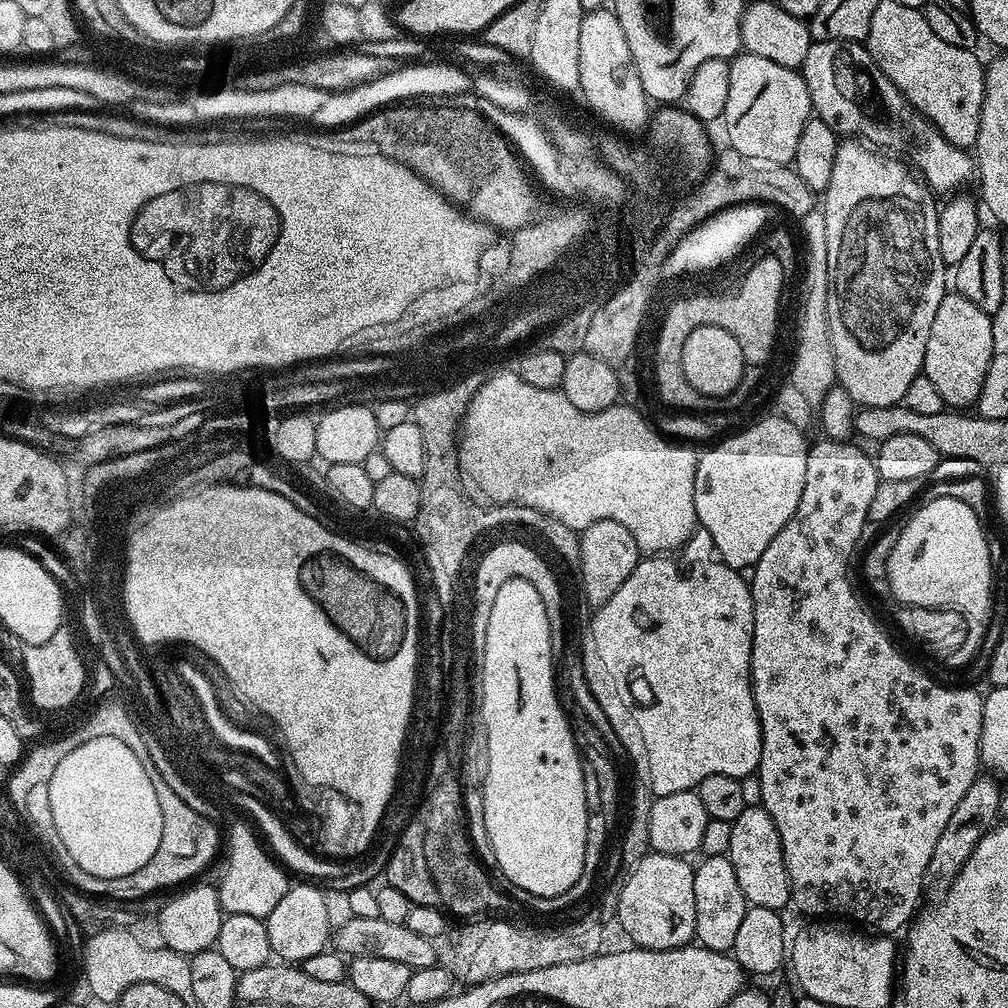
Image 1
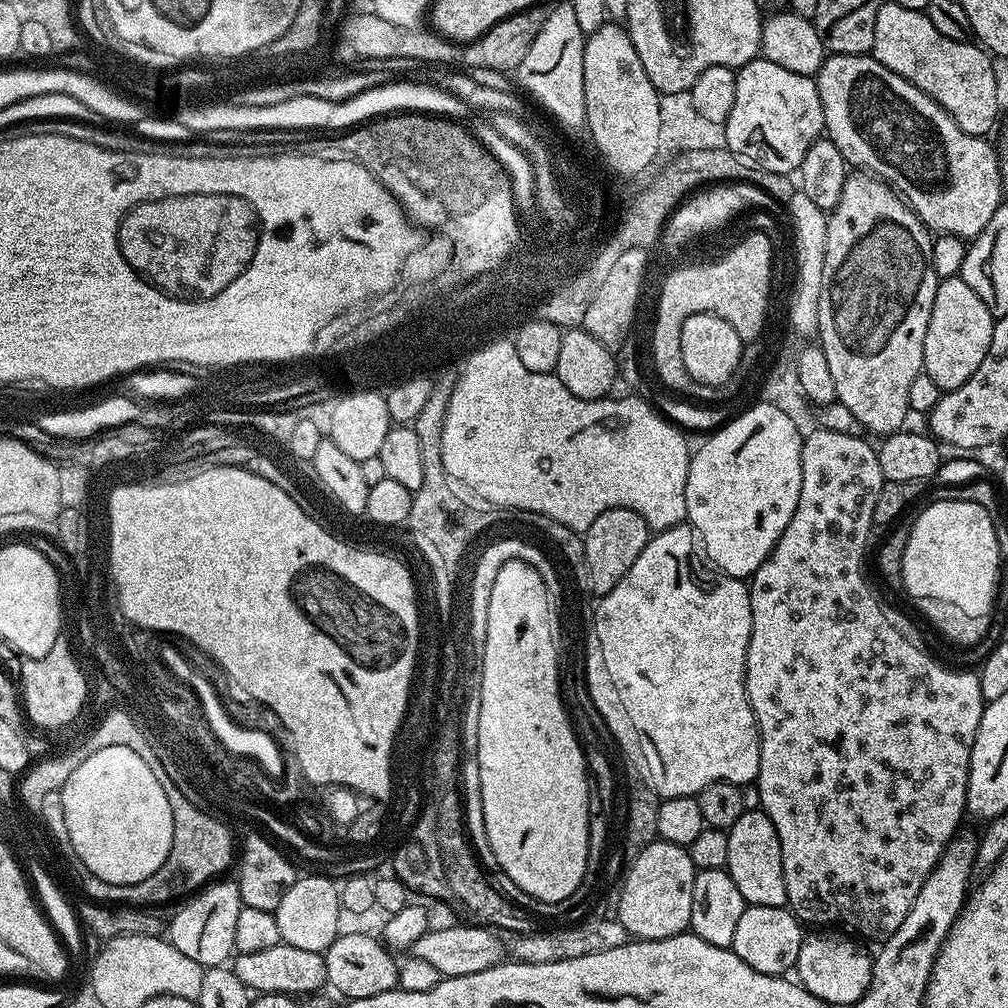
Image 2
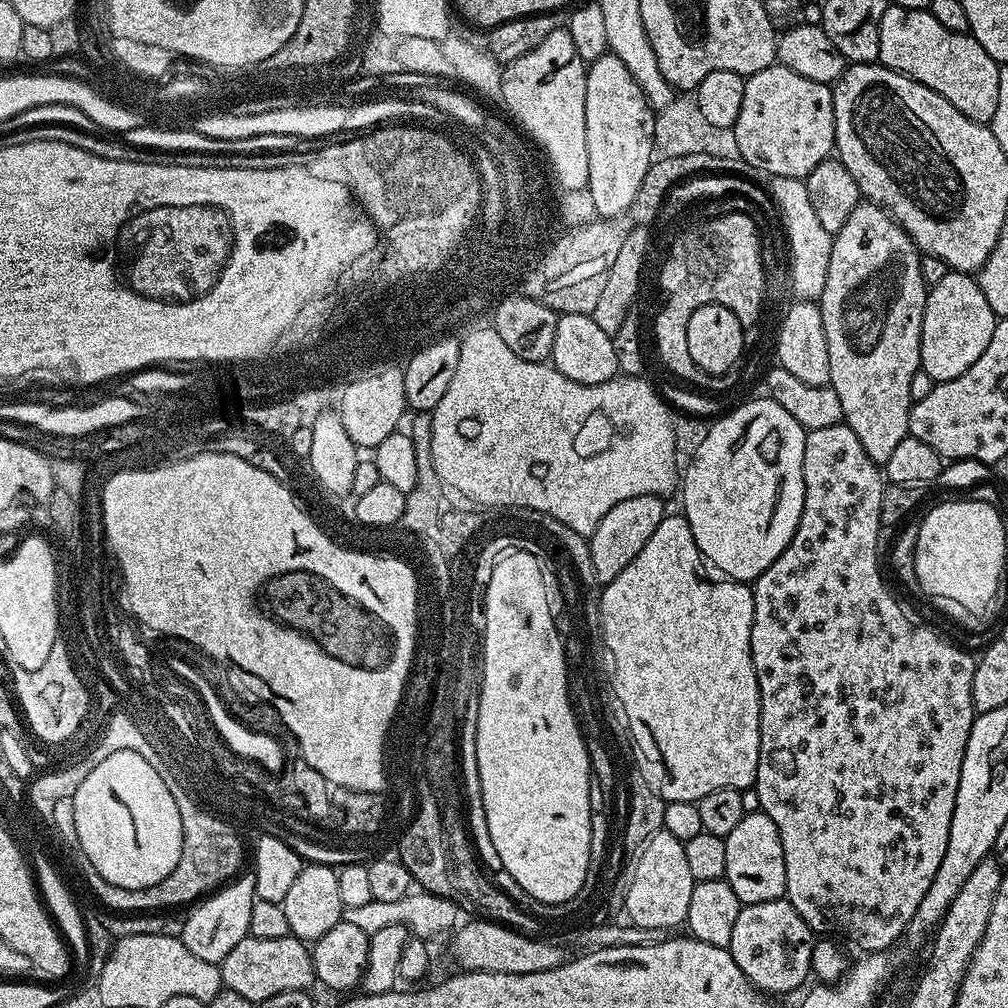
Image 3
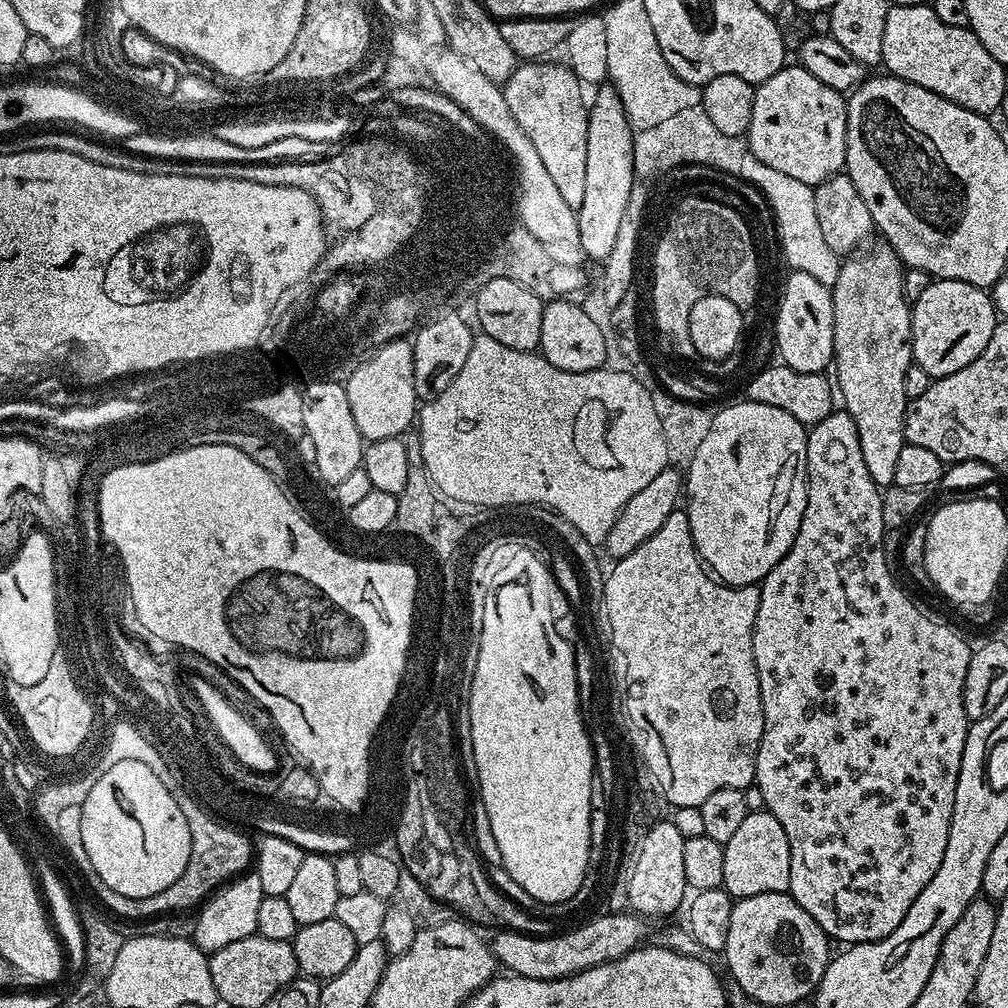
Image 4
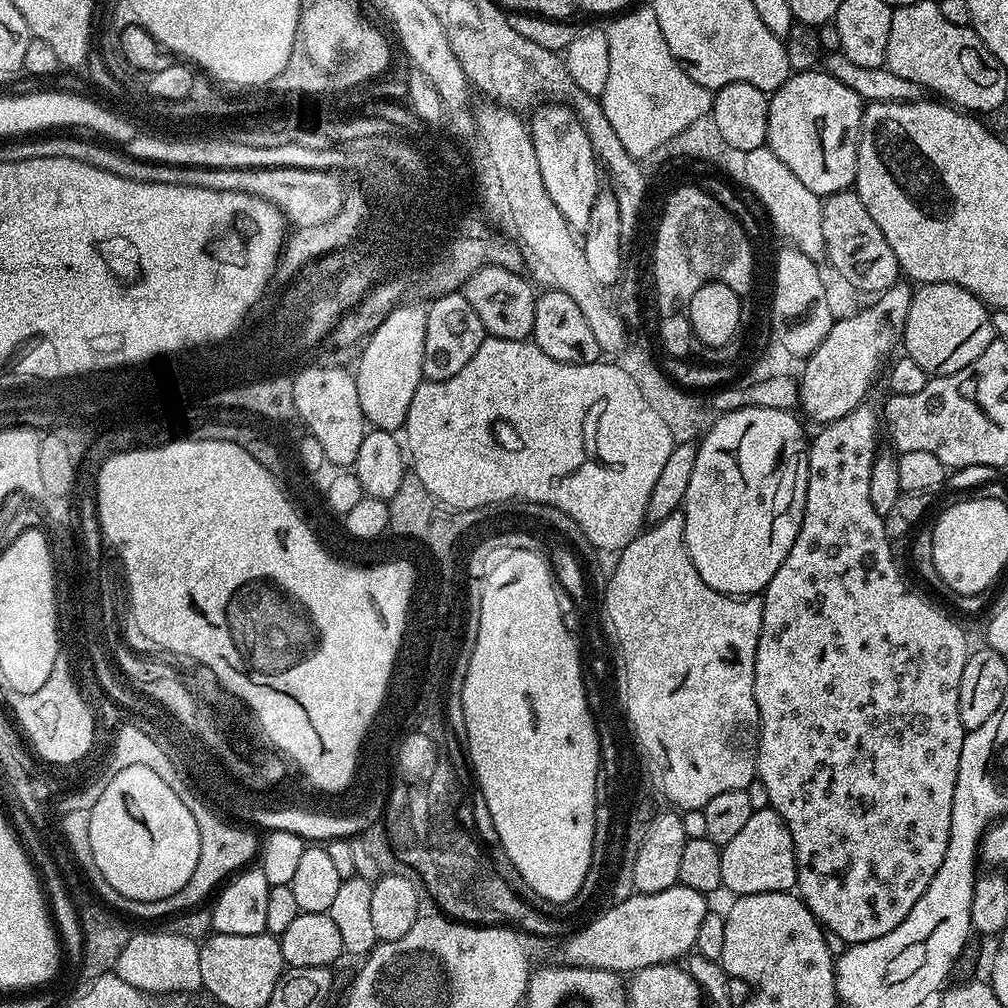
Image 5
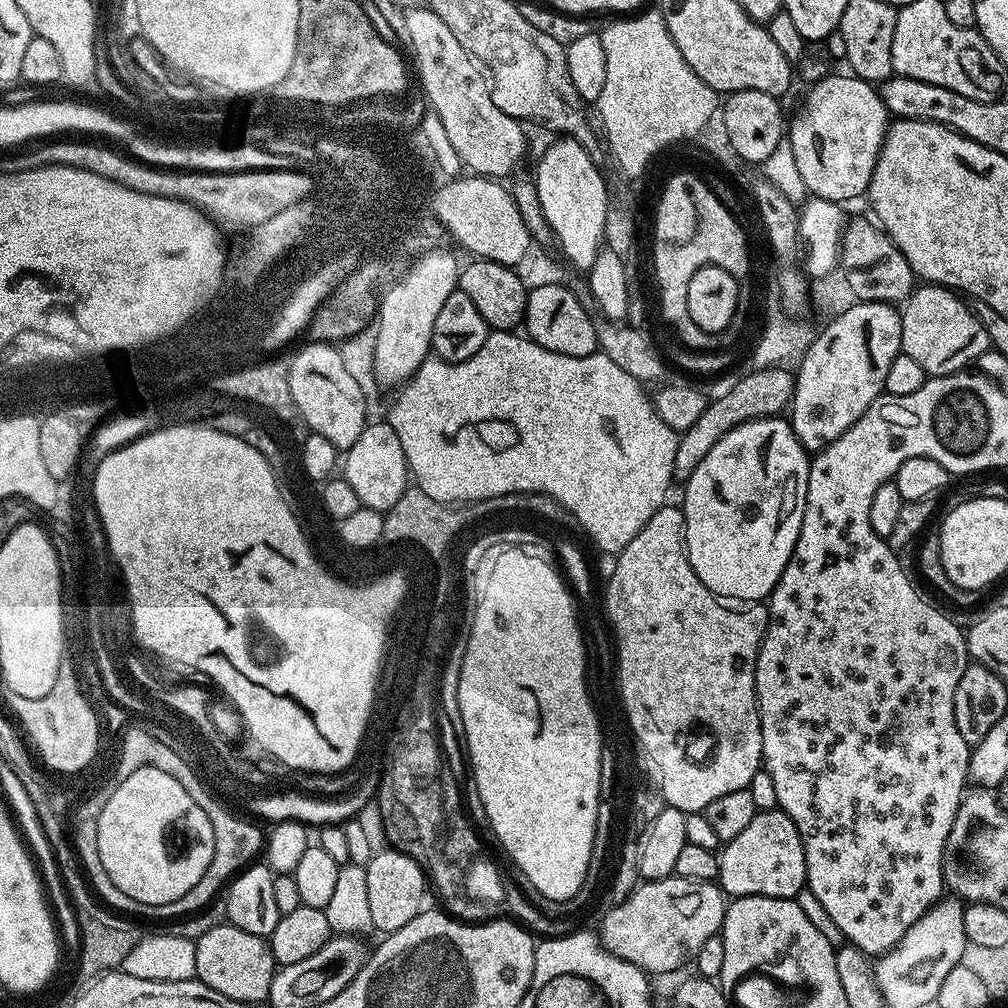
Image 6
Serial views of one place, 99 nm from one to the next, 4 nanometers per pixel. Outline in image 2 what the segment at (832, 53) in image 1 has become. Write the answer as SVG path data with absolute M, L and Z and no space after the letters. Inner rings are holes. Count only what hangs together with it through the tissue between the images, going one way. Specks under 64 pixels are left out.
M828 54L824 65L816 71L818 98L822 98L822 114L827 139L842 150L844 160L853 169L869 173L883 180L912 207L914 214L929 232L942 236L958 236L968 242L994 218L994 210L1002 202L1000 187L1000 159L983 136L966 134L958 122L934 98L930 98L918 86L906 82L898 74L886 70L873 56Z

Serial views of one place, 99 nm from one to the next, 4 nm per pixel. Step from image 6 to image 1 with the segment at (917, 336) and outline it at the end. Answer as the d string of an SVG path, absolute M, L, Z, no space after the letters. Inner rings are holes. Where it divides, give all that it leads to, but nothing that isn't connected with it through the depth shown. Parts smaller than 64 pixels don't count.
M955 290L944 295L930 326L922 375L934 382L949 409L968 410L975 405L988 373L993 346L991 315Z

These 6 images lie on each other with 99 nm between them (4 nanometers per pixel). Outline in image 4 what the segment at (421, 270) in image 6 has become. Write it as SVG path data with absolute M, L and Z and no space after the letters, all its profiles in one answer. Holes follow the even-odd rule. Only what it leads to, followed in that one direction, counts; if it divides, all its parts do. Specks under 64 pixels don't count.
M407 339L392 340L371 353L369 360L355 365L347 378L350 414L358 422L365 441L403 437L418 416L418 397L414 390L414 354Z

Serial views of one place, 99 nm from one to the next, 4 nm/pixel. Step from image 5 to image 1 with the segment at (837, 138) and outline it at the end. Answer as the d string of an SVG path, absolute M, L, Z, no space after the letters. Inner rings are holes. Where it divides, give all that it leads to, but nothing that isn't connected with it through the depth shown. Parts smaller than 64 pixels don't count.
M741 51L730 61L730 94L722 119L726 122L729 142L746 158L766 158L769 162L792 164L802 126L813 115L810 94L803 75L795 68L778 66L770 58Z

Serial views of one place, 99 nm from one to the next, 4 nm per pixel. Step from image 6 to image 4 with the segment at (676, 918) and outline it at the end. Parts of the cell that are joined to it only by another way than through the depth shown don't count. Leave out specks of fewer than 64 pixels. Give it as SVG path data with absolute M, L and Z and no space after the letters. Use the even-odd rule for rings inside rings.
M625 910L573 927L573 932L564 932L561 936L538 936L515 930L500 930L496 937L491 937L490 947L493 956L503 967L504 964L508 967L505 969L511 975L539 980L561 980L567 976L577 976L579 972L605 964L608 960L622 958L627 952L641 947L645 943L643 923L645 921L639 915Z

